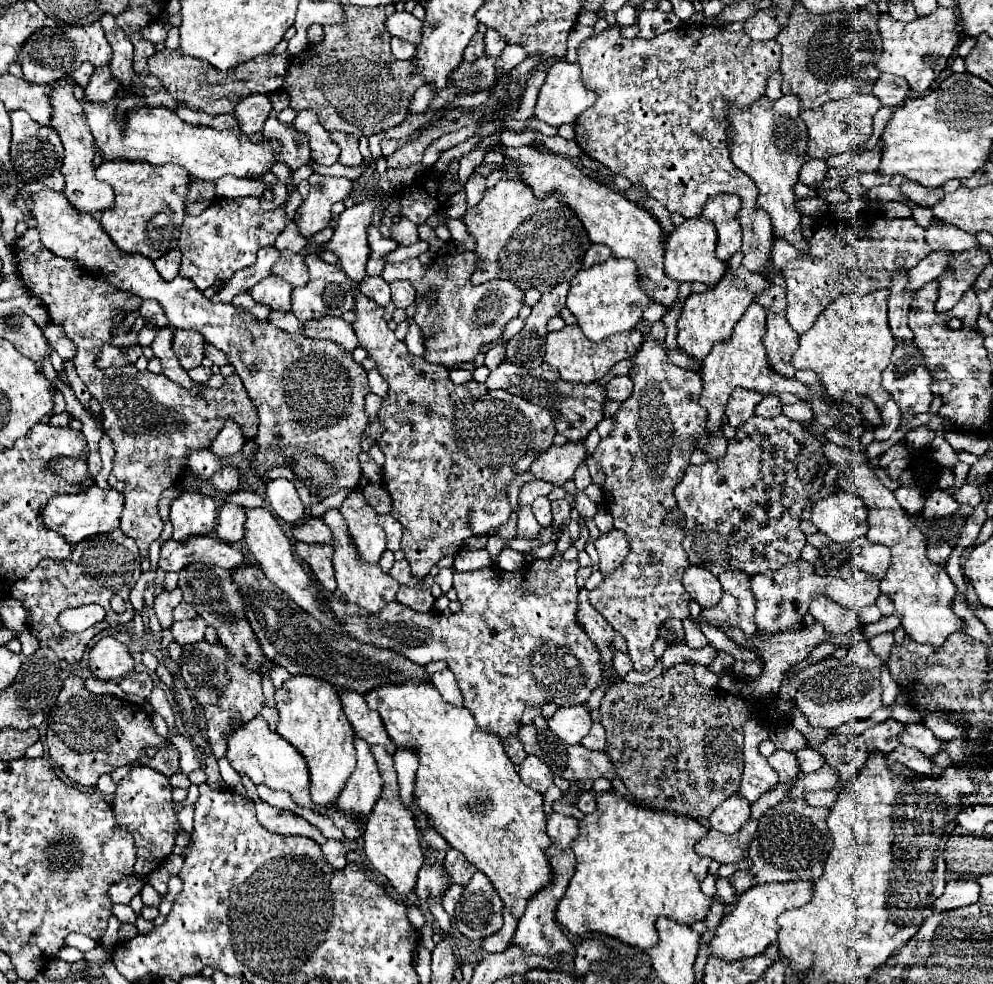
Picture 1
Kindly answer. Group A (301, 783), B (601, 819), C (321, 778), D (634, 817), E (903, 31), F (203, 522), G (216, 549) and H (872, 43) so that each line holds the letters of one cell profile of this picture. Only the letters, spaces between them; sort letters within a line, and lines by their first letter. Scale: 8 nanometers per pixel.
A
B D
C
E
F
G
H

